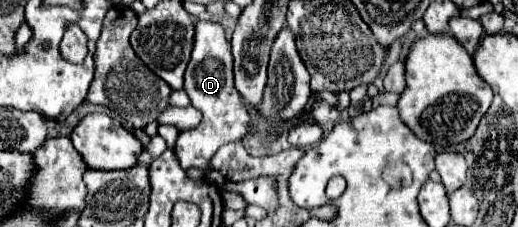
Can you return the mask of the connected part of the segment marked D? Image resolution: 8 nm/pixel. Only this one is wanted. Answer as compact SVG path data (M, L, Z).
M216 21L196 23L194 49L184 75L184 91L188 93L192 105L202 111L202 121L198 127L178 135L174 153L184 169L198 167L204 171L204 175L208 175L212 171L210 159L216 155L216 151L226 143L240 141L248 129L248 111L238 91L234 89L230 43L224 39L224 29Z

